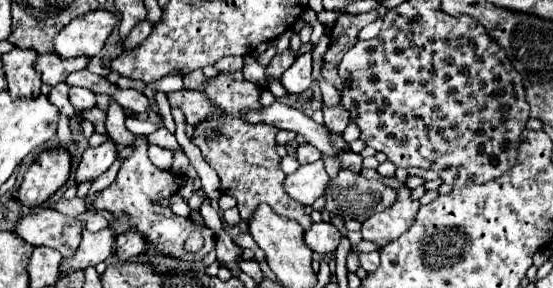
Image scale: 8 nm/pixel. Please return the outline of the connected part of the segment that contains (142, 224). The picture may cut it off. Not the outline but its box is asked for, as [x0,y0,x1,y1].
[93,136,215,260]

